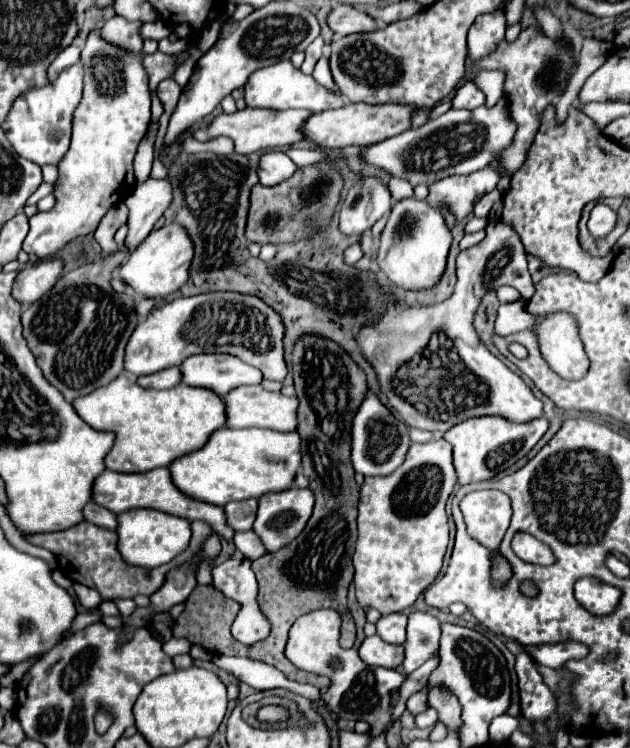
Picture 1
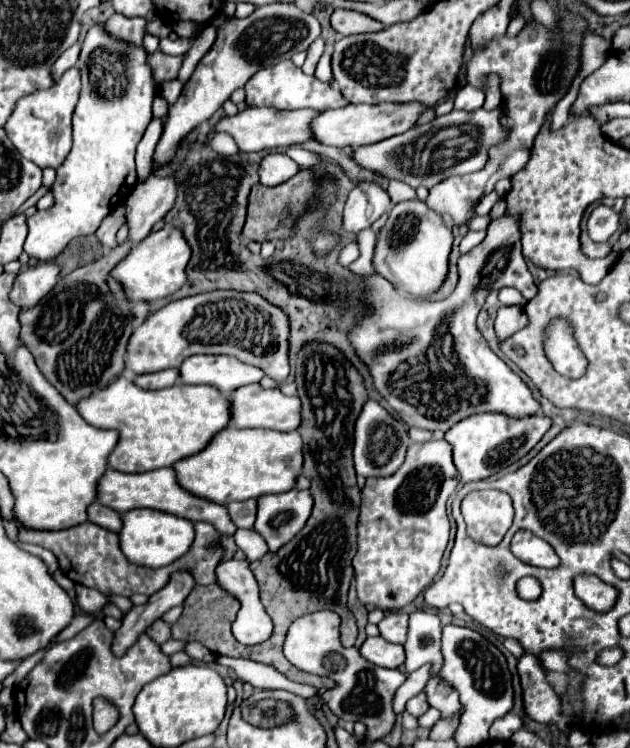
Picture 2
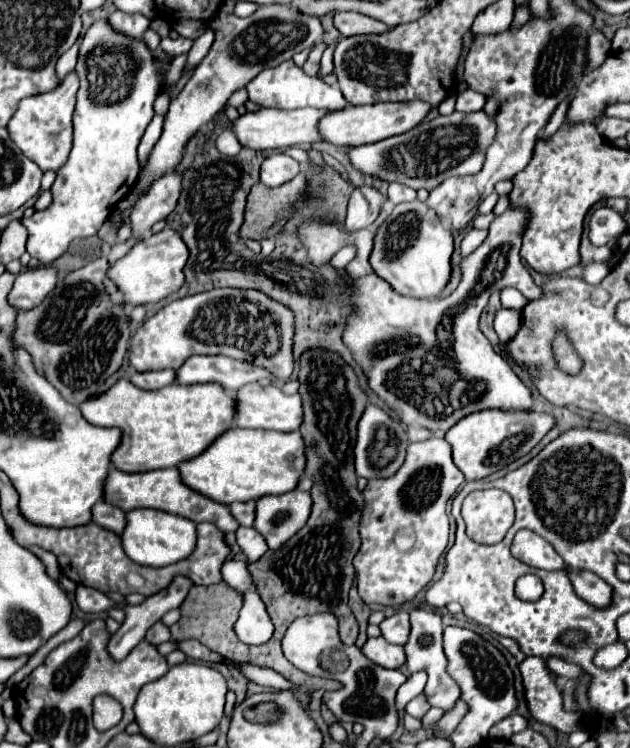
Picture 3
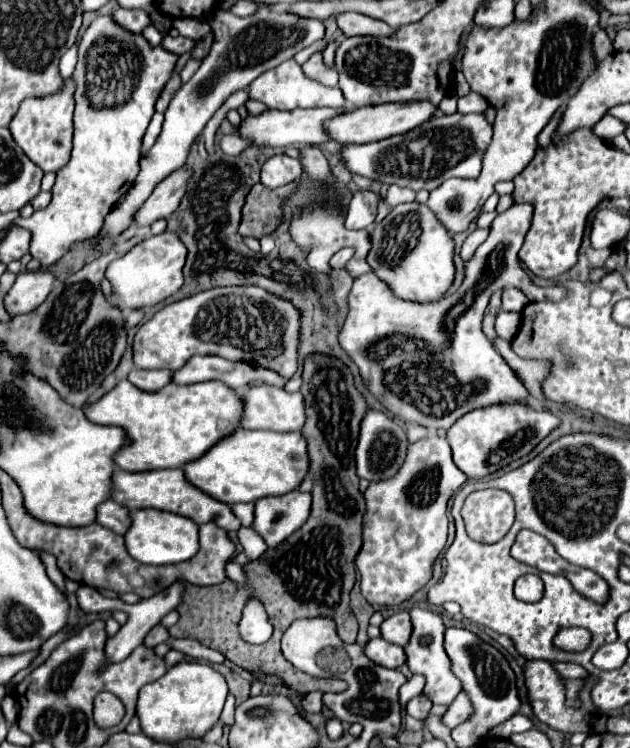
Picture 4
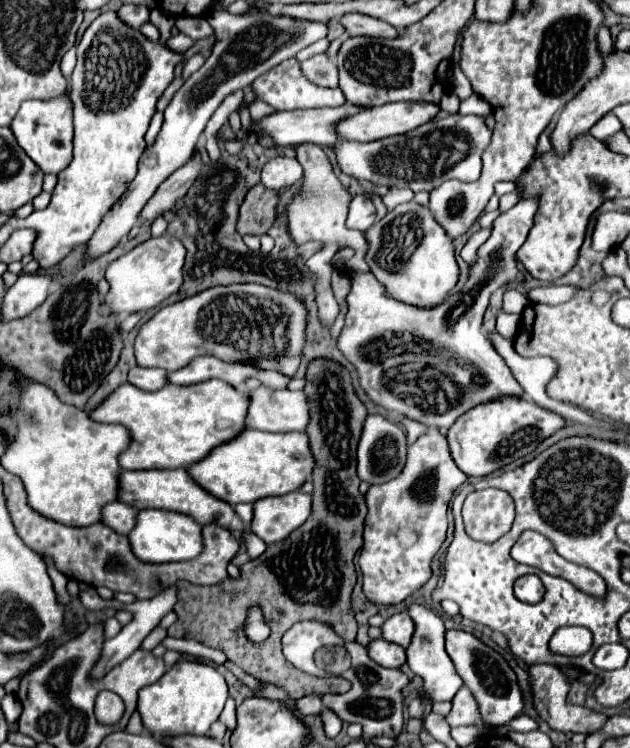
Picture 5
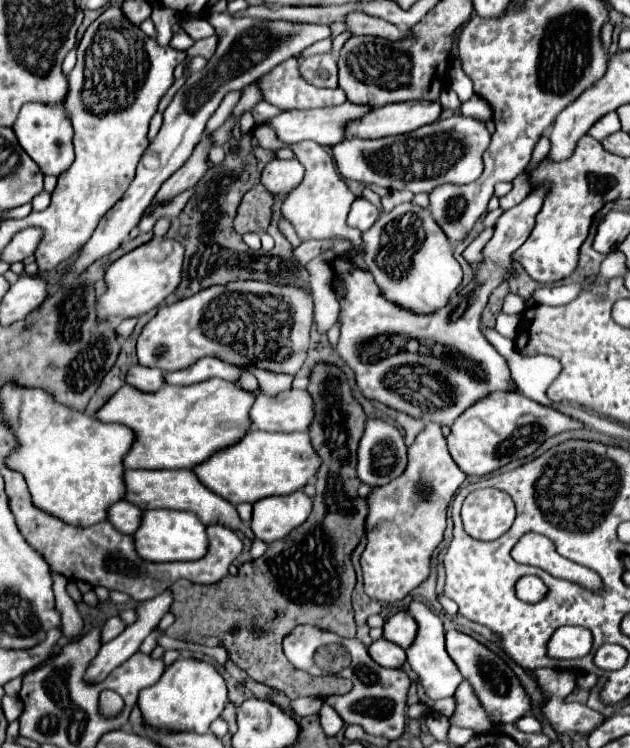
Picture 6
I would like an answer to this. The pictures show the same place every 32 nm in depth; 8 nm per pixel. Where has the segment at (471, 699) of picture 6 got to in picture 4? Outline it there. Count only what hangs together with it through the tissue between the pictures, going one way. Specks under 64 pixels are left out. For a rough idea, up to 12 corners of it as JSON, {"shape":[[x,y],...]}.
{"shape":[[466,694],[452,702],[442,724],[452,730],[472,714]]}

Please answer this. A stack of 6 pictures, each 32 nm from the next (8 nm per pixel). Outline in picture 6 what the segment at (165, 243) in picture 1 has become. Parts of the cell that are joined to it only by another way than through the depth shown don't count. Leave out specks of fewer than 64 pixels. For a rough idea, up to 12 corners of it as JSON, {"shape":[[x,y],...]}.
{"shape":[[152,238],[106,270],[100,318],[142,316],[180,286],[184,248]]}

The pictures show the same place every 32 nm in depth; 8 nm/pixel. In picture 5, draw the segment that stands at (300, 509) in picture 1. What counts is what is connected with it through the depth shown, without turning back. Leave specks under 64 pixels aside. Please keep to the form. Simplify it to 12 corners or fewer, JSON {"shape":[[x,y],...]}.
{"shape":[[310,494],[254,502],[252,532],[268,546],[310,516]]}

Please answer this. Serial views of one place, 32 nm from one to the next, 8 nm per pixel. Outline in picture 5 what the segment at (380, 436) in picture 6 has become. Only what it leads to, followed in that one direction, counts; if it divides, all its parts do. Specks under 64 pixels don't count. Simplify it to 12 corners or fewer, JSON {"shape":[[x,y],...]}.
{"shape":[[368,414],[358,454],[360,480],[388,482],[406,462],[406,434]]}

